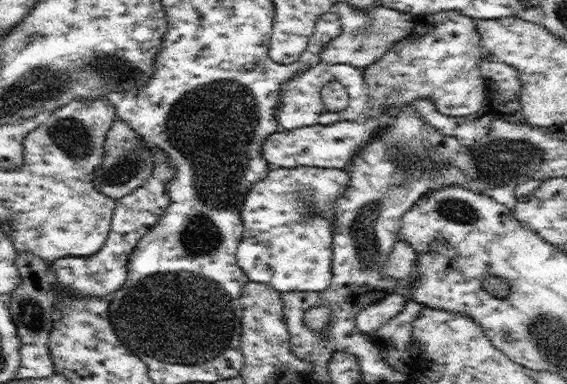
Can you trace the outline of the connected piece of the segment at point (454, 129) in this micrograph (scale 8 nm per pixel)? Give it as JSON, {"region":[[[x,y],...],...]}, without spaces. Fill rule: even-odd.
{"region":[[[488,94],[484,108],[480,108],[480,112],[476,112],[474,116],[438,114],[434,104],[428,98],[418,98],[410,102],[410,108],[414,114],[420,114],[420,118],[428,122],[432,128],[440,130],[446,136],[456,136],[464,146],[470,146],[474,140],[480,140],[490,132],[492,120],[524,122],[524,116],[520,110],[520,98],[500,104],[500,102],[494,102],[492,96],[498,96],[498,94]]]}

